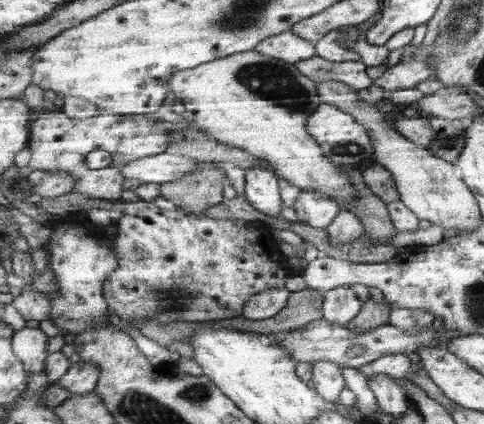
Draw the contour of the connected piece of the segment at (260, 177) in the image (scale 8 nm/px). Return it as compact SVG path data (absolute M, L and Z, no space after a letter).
M255 166L245 171L245 197L252 206L272 218L281 216L283 198L279 187L280 177L274 169Z

